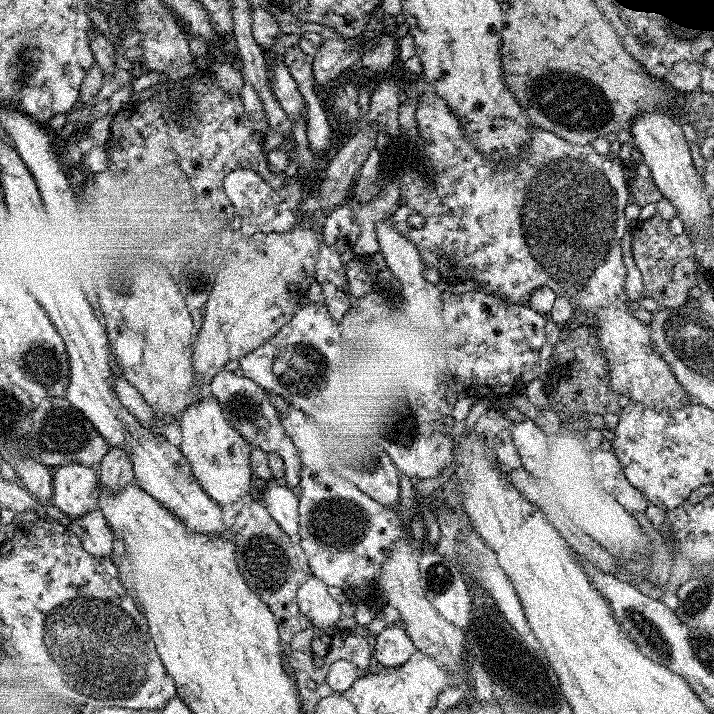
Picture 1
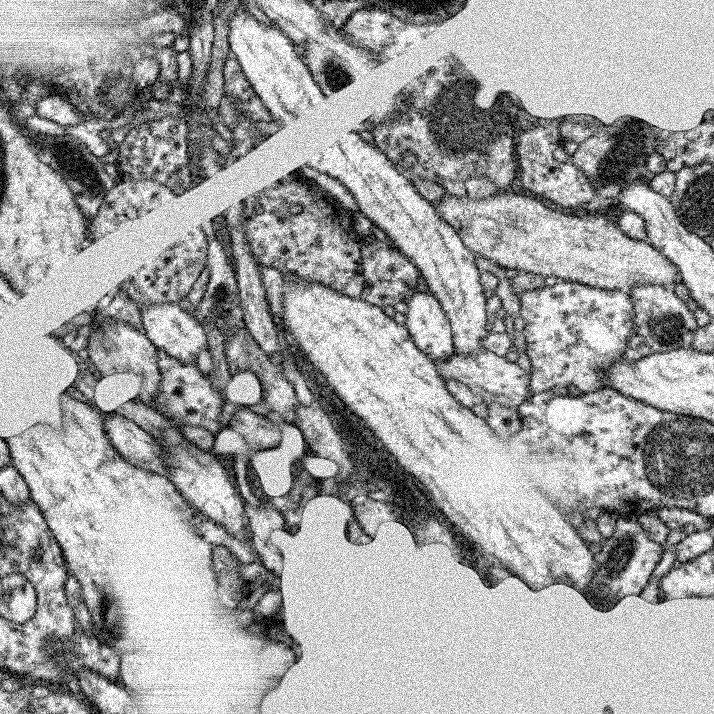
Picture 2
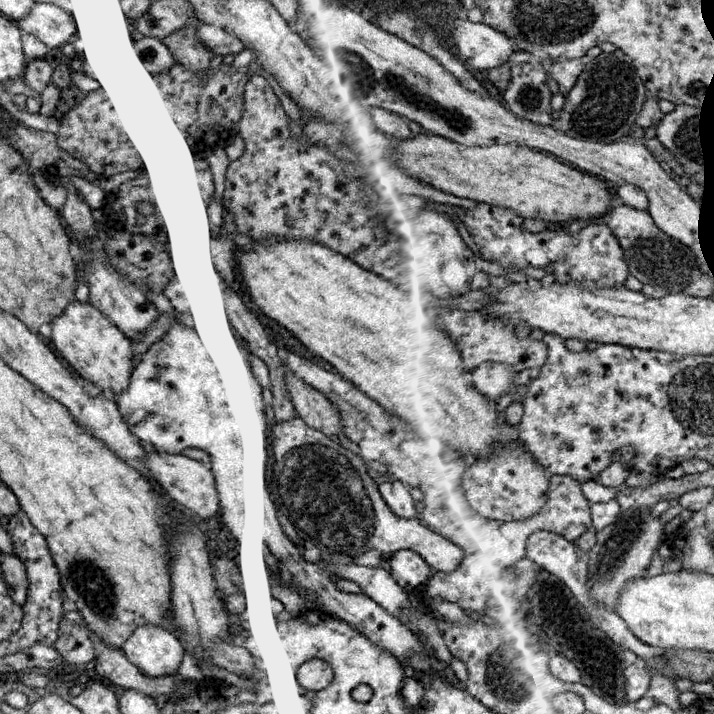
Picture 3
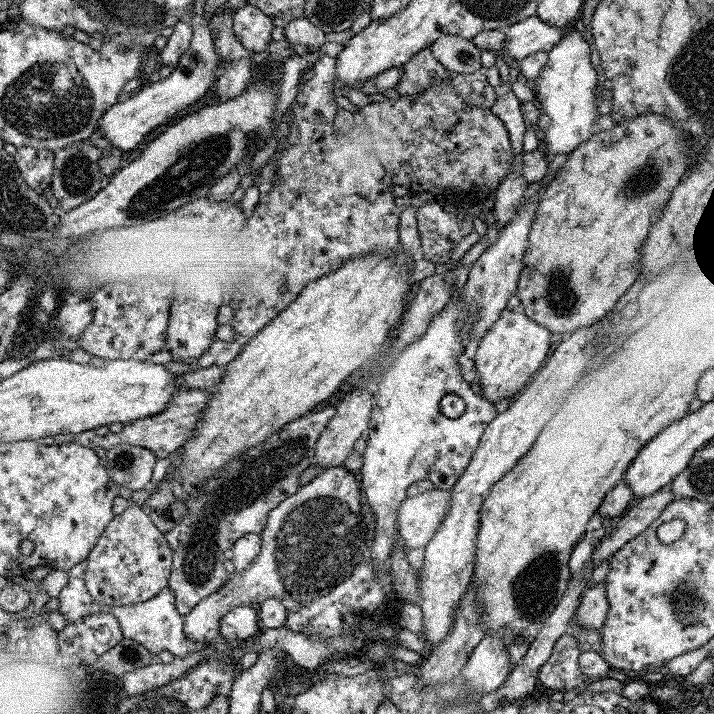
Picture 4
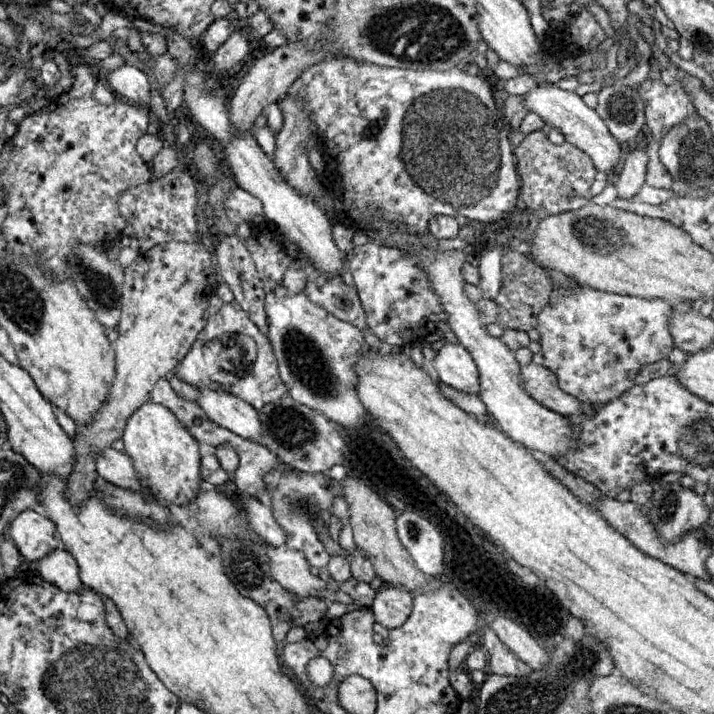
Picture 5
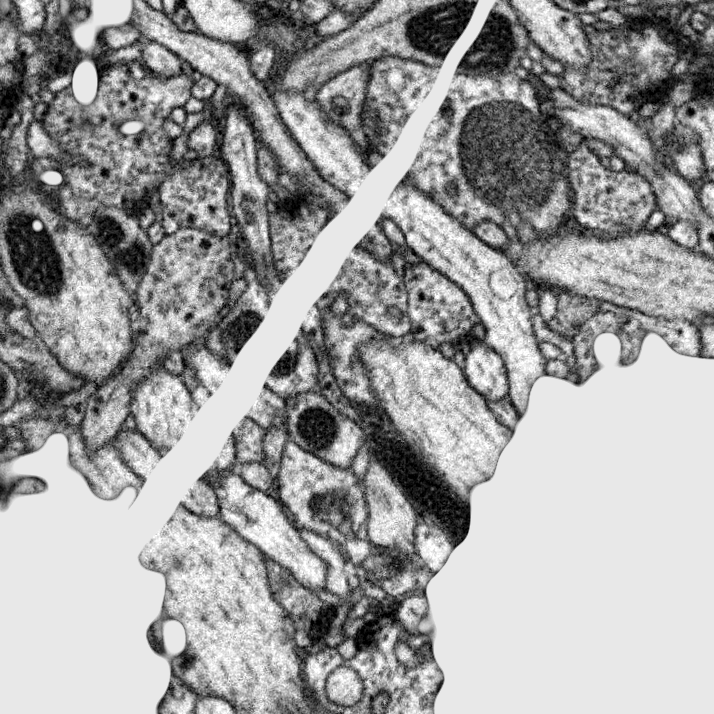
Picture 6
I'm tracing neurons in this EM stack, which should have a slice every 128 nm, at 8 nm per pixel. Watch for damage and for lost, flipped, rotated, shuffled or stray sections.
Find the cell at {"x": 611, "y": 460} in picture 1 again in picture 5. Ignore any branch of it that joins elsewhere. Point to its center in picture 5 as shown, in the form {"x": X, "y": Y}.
{"x": 541, "y": 383}

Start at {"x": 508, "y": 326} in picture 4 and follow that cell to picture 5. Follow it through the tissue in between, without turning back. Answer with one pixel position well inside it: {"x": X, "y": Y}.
{"x": 167, "y": 460}

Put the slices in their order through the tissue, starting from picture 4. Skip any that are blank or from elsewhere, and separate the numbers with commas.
4, 3, 2, 6, 5, 1

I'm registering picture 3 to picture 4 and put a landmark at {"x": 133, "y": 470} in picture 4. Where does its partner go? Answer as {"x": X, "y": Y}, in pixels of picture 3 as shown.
{"x": 499, "y": 389}

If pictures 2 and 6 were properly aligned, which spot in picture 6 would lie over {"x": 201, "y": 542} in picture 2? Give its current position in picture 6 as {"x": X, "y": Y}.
{"x": 268, "y": 583}

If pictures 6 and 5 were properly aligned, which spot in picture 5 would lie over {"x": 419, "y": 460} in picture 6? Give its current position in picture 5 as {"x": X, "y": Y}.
{"x": 391, "y": 454}

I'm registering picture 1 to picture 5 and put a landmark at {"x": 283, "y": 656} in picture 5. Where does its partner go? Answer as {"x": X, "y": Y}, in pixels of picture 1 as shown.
{"x": 275, "y": 663}

